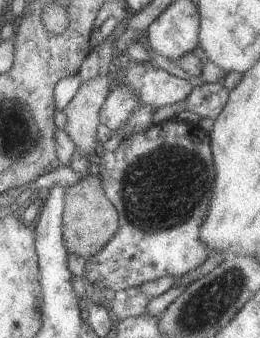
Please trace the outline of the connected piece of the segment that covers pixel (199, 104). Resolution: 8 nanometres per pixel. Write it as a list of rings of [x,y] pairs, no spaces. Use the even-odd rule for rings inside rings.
[[[206,81],[202,86],[197,86],[193,94],[187,99],[187,109],[198,113],[201,117],[219,117],[230,102],[230,89],[221,83]]]

